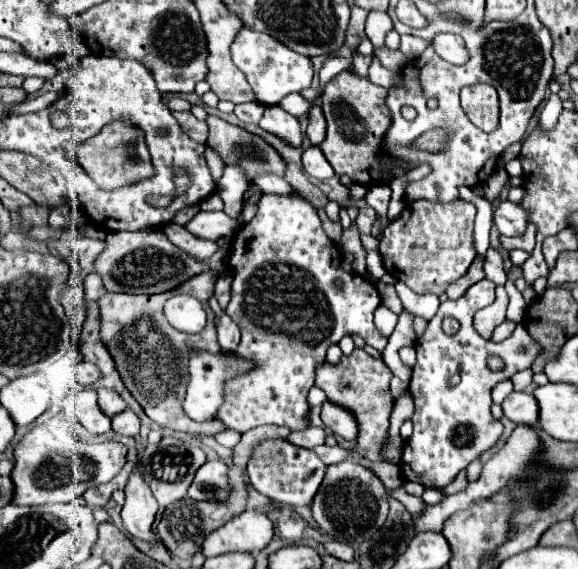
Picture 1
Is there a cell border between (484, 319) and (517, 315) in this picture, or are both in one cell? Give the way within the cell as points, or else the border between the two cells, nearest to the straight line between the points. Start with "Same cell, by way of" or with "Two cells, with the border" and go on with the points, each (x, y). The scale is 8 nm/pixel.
Two cells, with the border (504, 285), (507, 290), (507, 294), (509, 295), (509, 305), (506, 311), (506, 318)

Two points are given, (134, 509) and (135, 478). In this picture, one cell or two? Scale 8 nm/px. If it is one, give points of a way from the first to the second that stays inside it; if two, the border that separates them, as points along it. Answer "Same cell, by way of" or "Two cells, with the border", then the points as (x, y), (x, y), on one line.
Same cell, by way of (140, 494)

